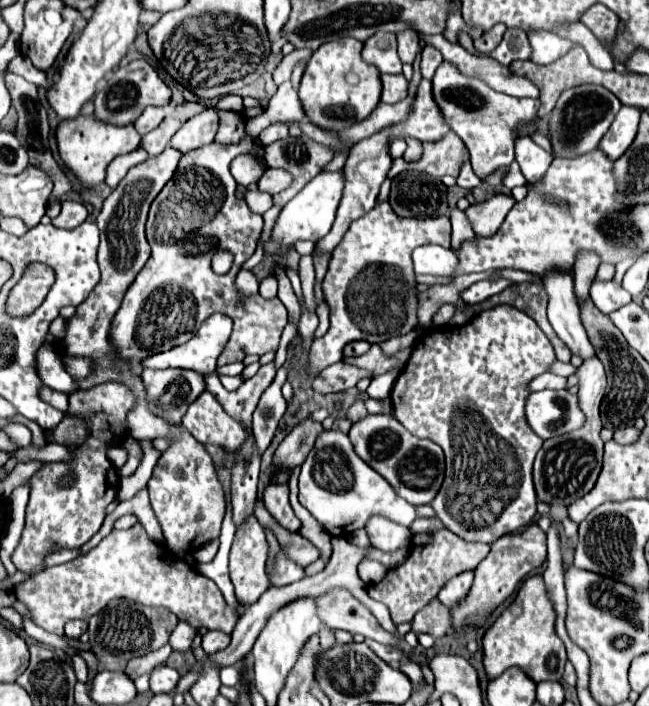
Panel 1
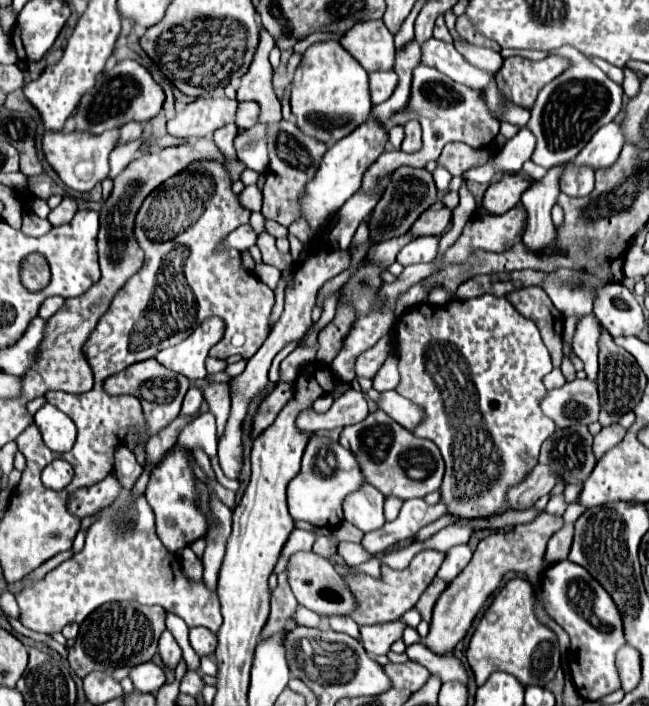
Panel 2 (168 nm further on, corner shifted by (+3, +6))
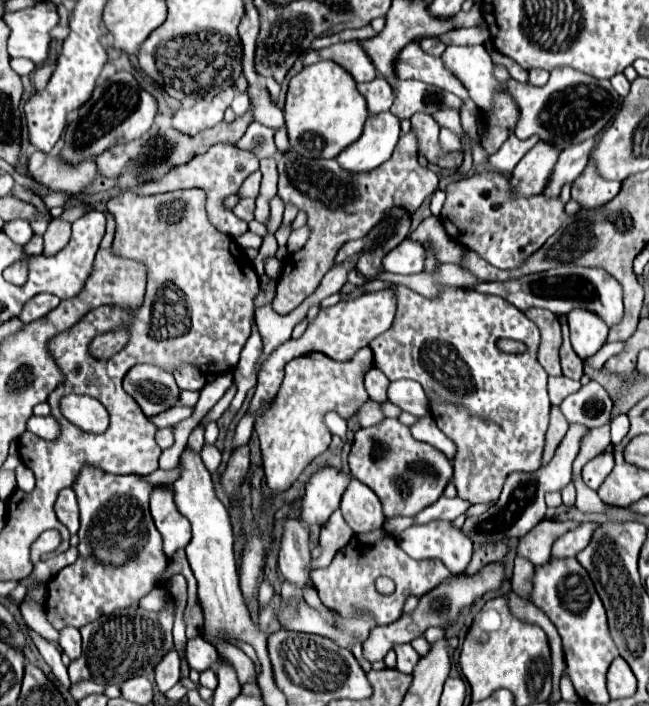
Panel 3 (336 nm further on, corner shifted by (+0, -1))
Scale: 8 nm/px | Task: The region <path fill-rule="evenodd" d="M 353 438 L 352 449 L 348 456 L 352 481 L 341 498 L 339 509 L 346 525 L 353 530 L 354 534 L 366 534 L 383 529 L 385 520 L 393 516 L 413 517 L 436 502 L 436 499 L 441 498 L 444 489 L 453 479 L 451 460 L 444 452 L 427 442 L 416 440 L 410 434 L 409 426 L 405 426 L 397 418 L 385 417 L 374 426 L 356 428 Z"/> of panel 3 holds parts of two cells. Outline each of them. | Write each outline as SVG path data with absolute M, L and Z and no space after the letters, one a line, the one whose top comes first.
M385 417L374 426L356 428L348 456L349 470L353 478L366 484L382 503L386 519L393 516L413 517L436 499L453 479L453 467L444 452L416 440L409 426L397 418Z
M352 477L341 498L340 508L346 525L354 534L371 533L383 529L386 520L382 503L369 486Z

